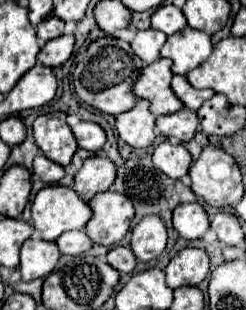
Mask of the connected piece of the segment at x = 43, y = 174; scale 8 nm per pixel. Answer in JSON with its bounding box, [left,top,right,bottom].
[34,152,64,184]

